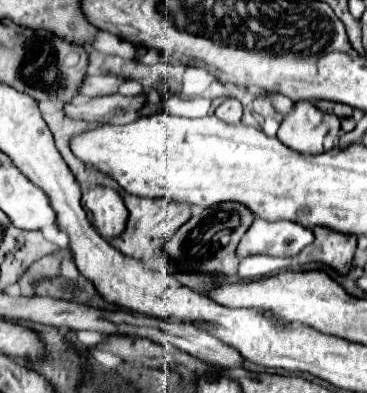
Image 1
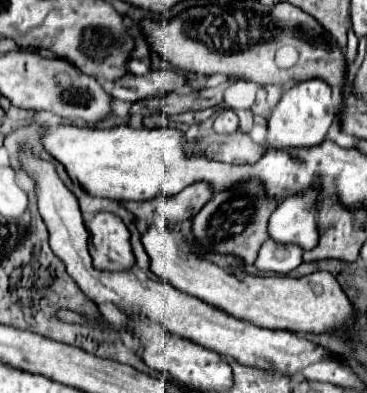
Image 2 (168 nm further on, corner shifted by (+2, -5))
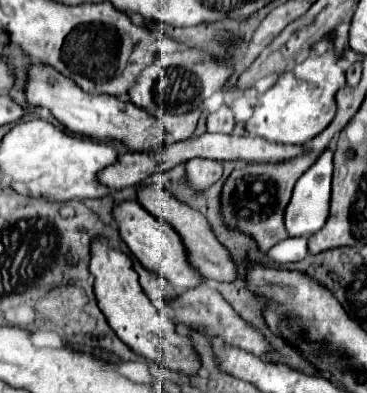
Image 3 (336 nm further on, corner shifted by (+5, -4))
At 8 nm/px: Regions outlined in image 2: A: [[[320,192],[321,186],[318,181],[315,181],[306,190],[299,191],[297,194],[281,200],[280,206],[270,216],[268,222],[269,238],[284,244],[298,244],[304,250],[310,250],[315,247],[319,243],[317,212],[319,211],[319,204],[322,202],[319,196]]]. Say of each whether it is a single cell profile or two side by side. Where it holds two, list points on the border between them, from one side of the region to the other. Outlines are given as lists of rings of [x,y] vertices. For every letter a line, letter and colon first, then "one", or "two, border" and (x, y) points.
A: one

